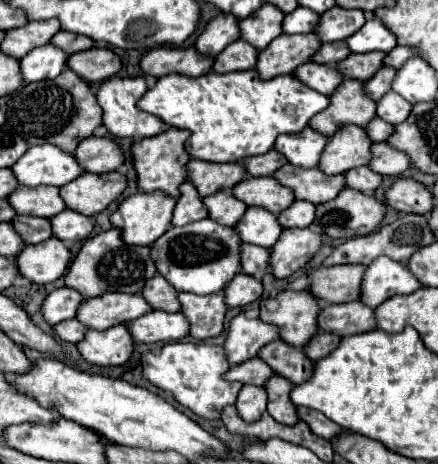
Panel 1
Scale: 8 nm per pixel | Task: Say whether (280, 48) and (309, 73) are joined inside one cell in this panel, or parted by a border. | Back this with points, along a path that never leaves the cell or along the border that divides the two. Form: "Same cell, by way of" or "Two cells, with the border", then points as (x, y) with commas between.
Two cells, with the border (294, 75), (294, 72), (300, 66), (303, 66), (304, 64), (307, 64), (308, 62), (312, 61)

